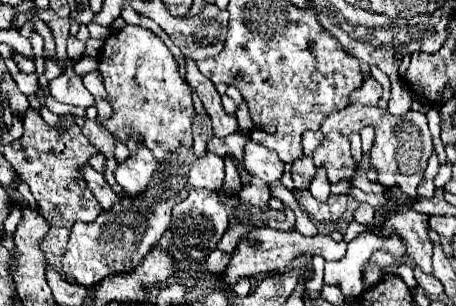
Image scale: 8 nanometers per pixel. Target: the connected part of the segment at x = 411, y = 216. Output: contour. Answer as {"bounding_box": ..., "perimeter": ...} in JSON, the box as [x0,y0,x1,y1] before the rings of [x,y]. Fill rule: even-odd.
{"bounding_box":[384,209,432,273],"perimeter":[[[404,209],[396,215],[392,215],[386,221],[384,233],[396,231],[400,237],[404,237],[406,249],[416,265],[424,273],[432,273],[432,241],[428,237],[428,215],[418,213],[414,209]]]}

